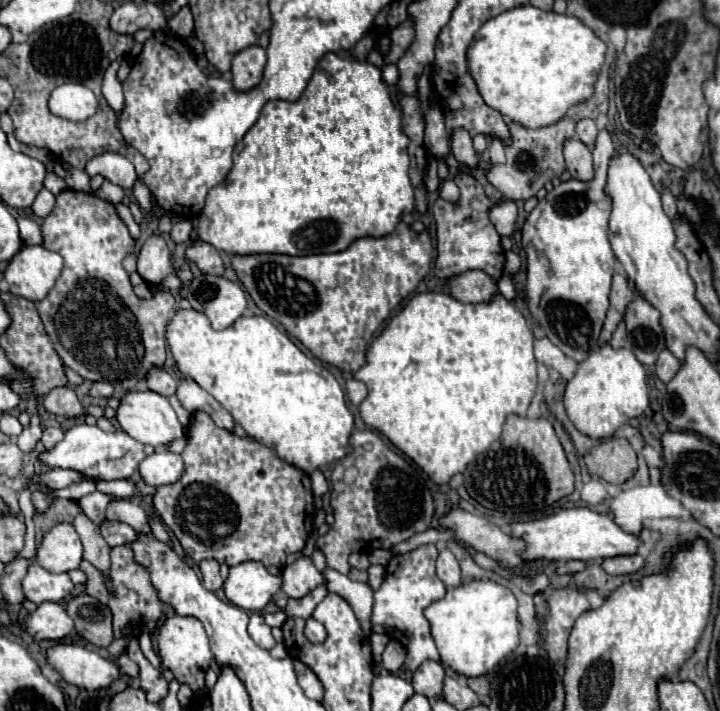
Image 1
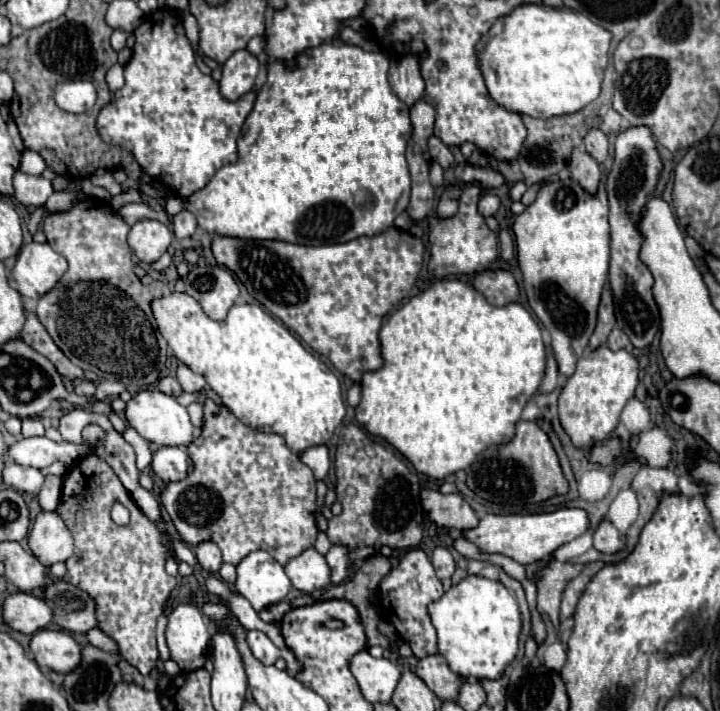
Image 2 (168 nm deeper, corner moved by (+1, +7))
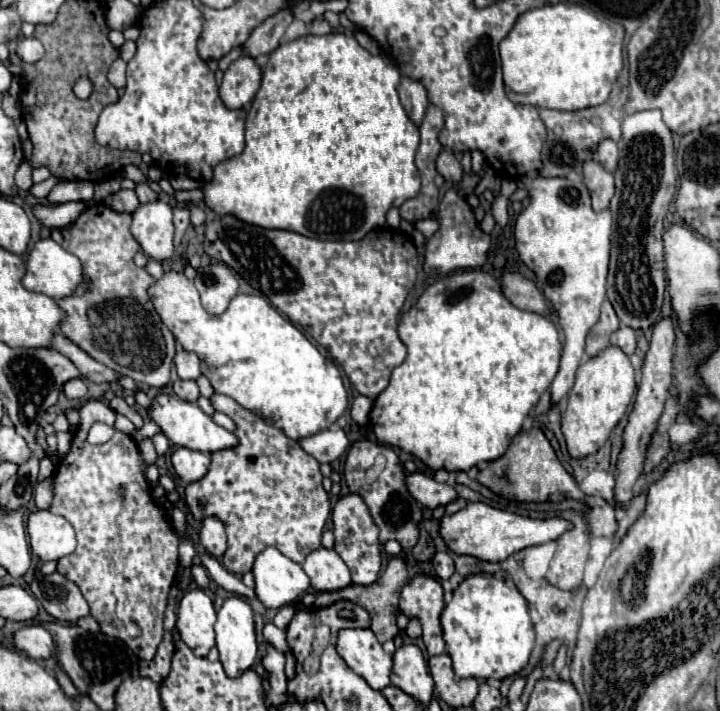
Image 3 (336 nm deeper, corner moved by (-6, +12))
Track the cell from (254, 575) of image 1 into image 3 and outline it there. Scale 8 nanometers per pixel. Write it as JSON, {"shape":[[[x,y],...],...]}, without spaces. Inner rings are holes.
{"shape":[[[266,548],[254,560],[256,596],[266,608],[282,608],[294,604],[308,588],[310,578],[302,566],[286,558],[278,548]]]}

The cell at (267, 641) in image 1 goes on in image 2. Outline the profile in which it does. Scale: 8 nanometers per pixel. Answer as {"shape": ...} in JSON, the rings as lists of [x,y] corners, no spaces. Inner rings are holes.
{"shape":[[[251,629],[247,633],[247,643],[251,647],[251,653],[263,661],[265,665],[273,665],[277,659],[279,659],[279,649],[273,645],[273,641],[263,633],[263,631],[257,631],[257,629]]]}

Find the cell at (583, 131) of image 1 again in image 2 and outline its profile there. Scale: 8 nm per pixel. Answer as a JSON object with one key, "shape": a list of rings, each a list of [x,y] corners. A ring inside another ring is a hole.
{"shape":[[[589,129],[589,133],[585,135],[585,149],[597,163],[603,163],[609,157],[607,135],[601,129]]]}

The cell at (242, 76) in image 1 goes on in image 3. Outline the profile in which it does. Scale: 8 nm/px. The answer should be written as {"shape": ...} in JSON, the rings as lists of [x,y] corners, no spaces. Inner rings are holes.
{"shape":[[[240,56],[230,64],[230,68],[224,72],[222,84],[220,84],[220,98],[226,108],[240,110],[246,108],[260,86],[262,72],[256,66],[256,62],[250,56]]]}

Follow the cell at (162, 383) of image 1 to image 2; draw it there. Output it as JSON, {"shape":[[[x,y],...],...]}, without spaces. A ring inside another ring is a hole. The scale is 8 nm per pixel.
{"shape":[[[161,377],[157,381],[157,389],[167,393],[167,395],[173,395],[173,397],[177,397],[181,393],[181,385],[179,385],[179,381],[175,377]]]}

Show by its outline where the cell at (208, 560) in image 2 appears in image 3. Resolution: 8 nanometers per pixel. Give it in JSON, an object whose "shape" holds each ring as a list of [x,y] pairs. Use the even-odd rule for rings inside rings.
{"shape":[[[210,516],[208,520],[202,520],[200,544],[214,558],[222,558],[222,554],[226,552],[226,532],[224,532],[224,524],[216,516]]]}

